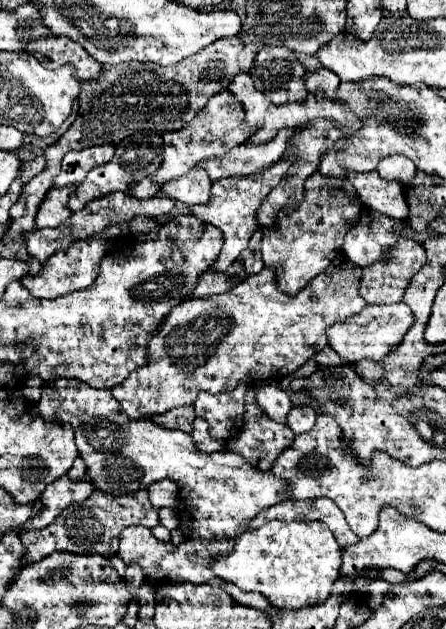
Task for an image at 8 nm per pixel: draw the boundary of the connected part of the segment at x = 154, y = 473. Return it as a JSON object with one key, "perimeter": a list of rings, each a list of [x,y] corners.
{"perimeter":[[[58,378],[44,383],[36,408],[46,422],[70,424],[76,430],[76,446],[96,490],[124,496],[146,490],[156,480],[174,480],[180,488],[178,530],[186,538],[234,540],[246,532],[244,524],[248,520],[286,498],[284,480],[270,472],[256,472],[242,456],[228,450],[204,454],[196,450],[186,432],[164,428],[152,418],[132,420],[124,416],[120,402],[110,390],[96,390],[80,380]]]}

